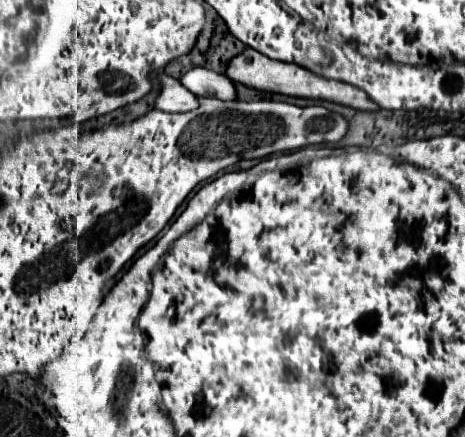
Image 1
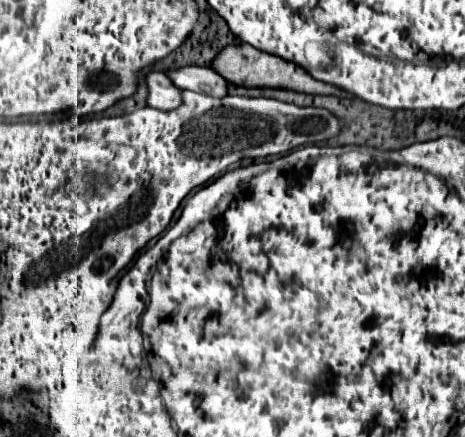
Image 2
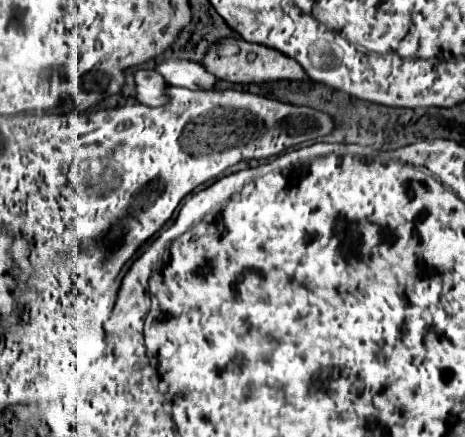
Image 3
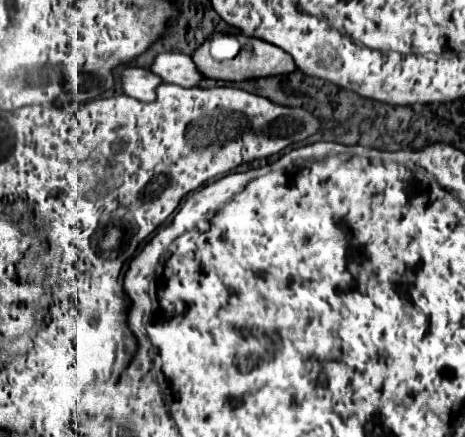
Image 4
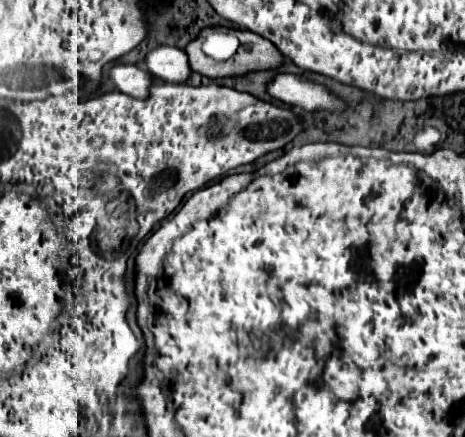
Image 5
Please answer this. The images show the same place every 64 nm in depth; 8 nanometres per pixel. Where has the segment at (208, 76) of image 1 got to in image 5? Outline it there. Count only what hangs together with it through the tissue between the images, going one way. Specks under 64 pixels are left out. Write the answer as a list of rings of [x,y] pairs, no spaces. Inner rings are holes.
[[[158,46],[146,54],[146,68],[164,82],[184,82],[190,76],[186,52],[172,46]]]

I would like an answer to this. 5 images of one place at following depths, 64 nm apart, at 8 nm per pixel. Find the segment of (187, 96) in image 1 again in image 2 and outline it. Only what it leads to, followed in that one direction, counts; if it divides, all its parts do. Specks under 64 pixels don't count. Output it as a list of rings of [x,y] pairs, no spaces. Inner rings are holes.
[[[150,72],[146,74],[146,104],[160,110],[170,110],[180,104],[180,90],[168,80],[162,72]]]

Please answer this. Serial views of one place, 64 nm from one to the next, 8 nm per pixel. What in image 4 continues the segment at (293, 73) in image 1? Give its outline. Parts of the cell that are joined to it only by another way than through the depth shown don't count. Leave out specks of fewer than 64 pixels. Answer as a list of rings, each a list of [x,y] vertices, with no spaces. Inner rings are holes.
[[[238,34],[238,40],[240,40],[240,44],[242,44],[238,56],[234,56],[232,60],[224,60],[224,62],[214,60],[214,58],[210,56],[210,52],[208,52],[208,42],[204,42],[204,44],[192,54],[192,60],[194,60],[196,68],[198,68],[206,78],[232,80],[232,82],[248,80],[248,78],[260,78],[260,76],[288,74],[288,72],[294,72],[294,70],[296,70],[294,60],[292,60],[284,50],[280,50],[278,46],[268,44],[268,42],[260,42],[258,38],[248,38],[246,34]]]

